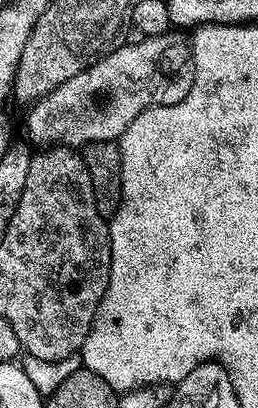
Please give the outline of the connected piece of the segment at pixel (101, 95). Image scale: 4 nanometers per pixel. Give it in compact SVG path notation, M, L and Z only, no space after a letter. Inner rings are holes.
M168 32L165 34L158 34L152 38L143 38L142 40L135 40L132 46L121 44L111 54L105 55L101 60L97 60L89 68L85 68L85 72L81 72L77 76L73 76L73 80L65 80L65 84L61 84L61 88L53 88L53 92L49 92L44 98L39 99L30 107L31 110L27 114L27 134L31 137L31 142L35 148L82 148L93 144L94 142L113 142L123 137L124 132L129 128L129 124L133 124L133 120L137 120L137 116L141 116L141 112L145 112L151 106L172 106L181 100L185 100L185 96L189 96L191 85L195 79L195 64L191 60L191 43L186 37L182 38L182 33Z

